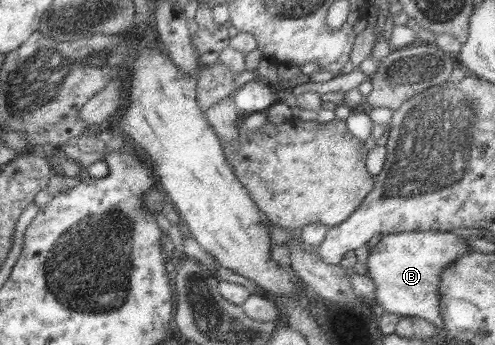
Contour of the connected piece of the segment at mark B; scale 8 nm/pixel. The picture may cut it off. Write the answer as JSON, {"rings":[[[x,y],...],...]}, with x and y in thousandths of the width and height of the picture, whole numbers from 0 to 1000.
{"rings":[[[812,670],[772,687],[756,716],[745,719],[739,754],[739,777],[743,777],[739,794],[758,829],[749,881],[766,881],[776,901],[804,910],[808,919],[848,919],[887,954],[897,942],[889,922],[889,852],[885,852],[889,791],[897,786],[901,768],[913,768],[921,748],[947,725],[954,719],[941,707],[939,693],[909,670]]]}

